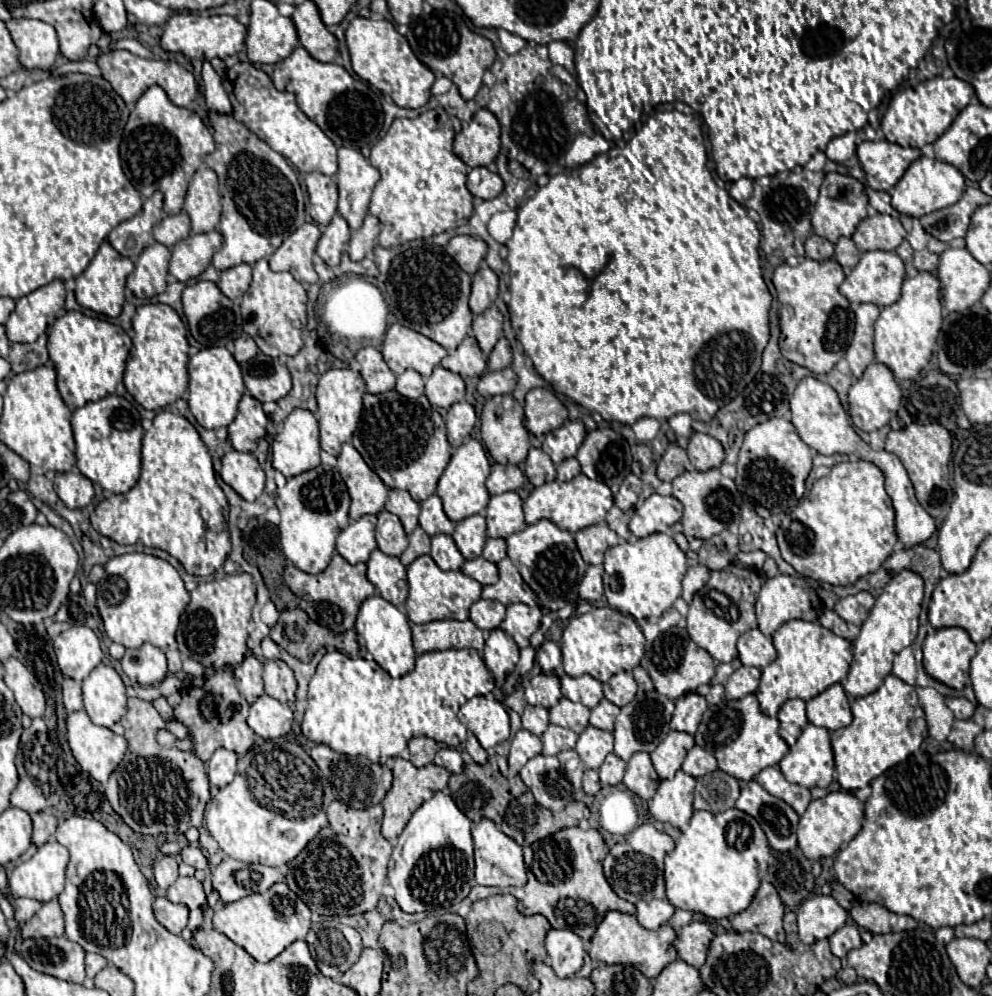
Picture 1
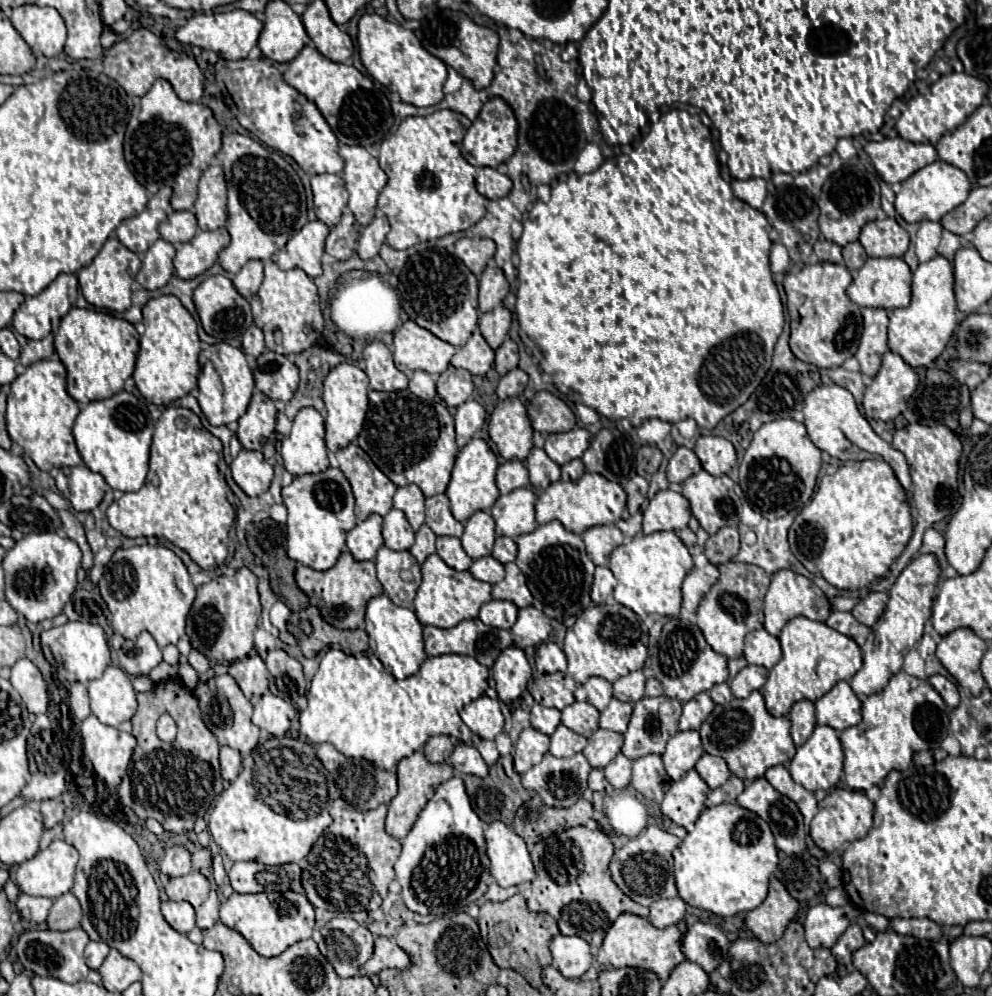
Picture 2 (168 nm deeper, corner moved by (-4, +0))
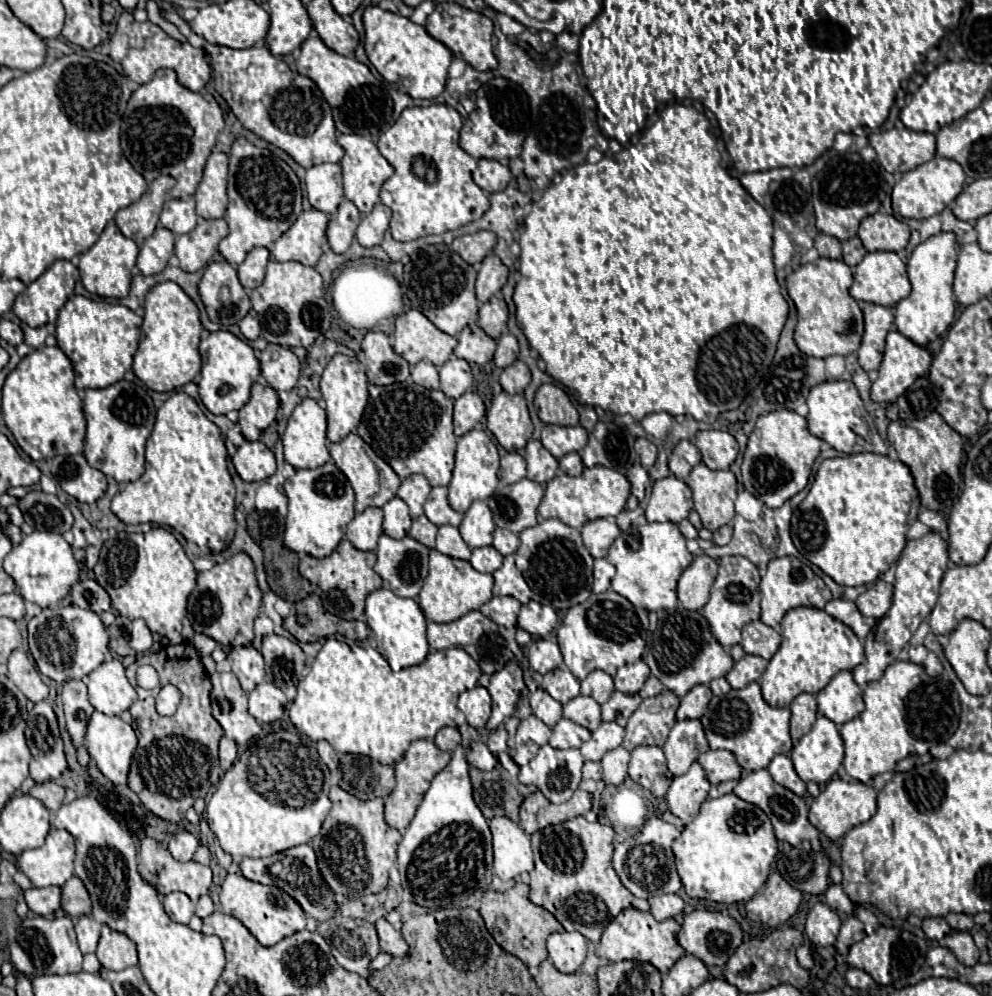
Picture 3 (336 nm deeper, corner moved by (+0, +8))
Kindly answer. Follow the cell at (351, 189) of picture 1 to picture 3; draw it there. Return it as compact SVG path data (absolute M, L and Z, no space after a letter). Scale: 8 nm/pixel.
M338 135L338 143L346 151L340 161L342 171L344 171L344 195L358 207L360 213L368 215L372 211L372 207L378 203L378 191L380 191L382 183L394 173L394 169L380 155L378 147L362 135Z

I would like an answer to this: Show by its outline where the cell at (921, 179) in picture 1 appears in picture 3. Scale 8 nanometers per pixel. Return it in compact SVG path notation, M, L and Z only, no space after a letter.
M936 155L928 163L902 175L902 179L894 185L894 191L892 191L892 209L898 217L904 217L904 219L932 217L944 211L958 197L958 193L964 187L964 181L966 181L966 175L956 161Z

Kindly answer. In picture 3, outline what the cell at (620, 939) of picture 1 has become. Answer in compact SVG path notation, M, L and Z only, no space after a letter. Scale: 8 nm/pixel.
M624 909L604 929L602 939L596 947L596 955L608 961L624 961L624 959L646 961L646 963L652 963L660 973L666 973L686 953L676 941L678 931L680 931L680 925L674 919L656 921L648 911L644 913L638 909Z

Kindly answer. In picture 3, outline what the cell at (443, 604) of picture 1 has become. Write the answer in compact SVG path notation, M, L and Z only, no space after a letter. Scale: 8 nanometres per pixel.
M430 549L430 563L428 563L428 577L418 595L418 605L424 611L424 617L434 623L450 623L468 611L480 609L486 601L492 599L492 575L476 571L468 561L460 561L448 555L442 555L436 549Z

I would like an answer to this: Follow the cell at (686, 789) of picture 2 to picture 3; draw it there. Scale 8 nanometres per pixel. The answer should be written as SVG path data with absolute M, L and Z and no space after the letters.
M692 763L692 767L684 775L672 779L666 793L666 803L676 817L690 821L698 813L702 801L708 797L708 791L710 783L704 769L698 763Z

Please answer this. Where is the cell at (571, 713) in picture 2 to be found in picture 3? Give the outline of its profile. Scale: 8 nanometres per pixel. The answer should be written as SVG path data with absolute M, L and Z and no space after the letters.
M578 695L564 703L564 717L594 731L600 725L600 705L592 697Z

